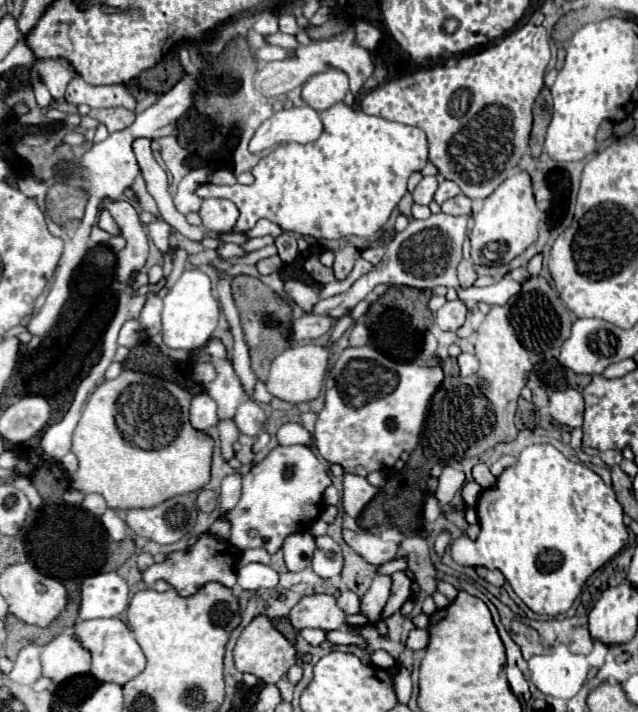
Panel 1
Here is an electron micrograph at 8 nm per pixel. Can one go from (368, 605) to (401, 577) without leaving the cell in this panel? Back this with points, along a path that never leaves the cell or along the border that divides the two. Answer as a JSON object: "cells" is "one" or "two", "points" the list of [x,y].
{"cells":"two","points":[[383,620],[382,611],[391,593],[391,575]]}

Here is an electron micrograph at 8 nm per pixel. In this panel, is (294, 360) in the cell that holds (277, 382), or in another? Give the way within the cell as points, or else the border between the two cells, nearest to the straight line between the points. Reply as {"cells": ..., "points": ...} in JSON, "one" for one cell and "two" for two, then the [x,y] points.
{"cells":"one","points":[[284,371]]}

